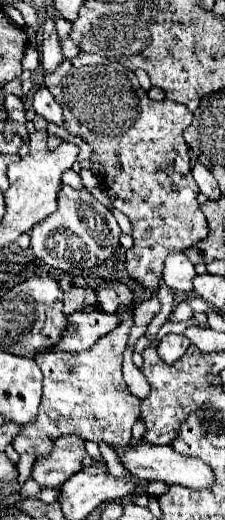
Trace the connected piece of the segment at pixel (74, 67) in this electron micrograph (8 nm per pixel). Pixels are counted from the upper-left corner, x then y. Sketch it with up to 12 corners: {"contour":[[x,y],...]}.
{"contour":[[99,54],[43,82],[133,224],[129,276],[157,294],[167,254],[205,240],[183,132]]}

